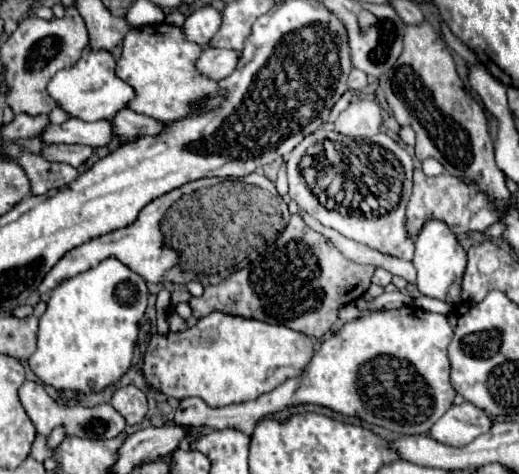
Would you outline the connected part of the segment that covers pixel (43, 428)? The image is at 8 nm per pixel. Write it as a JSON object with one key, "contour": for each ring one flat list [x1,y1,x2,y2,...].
{"contour":[[24,381,18,395,20,395,22,407,26,409,28,417,36,425,36,433,44,435,44,437,48,437,52,433,52,429,64,427,66,435,72,435,72,437,78,437,78,439,112,439,120,431,124,431,124,427,126,427,124,417,110,403,102,403,102,405,94,405,94,407,64,405,64,403,58,403,56,399,52,399,46,393,44,385,38,383,38,381]]}

